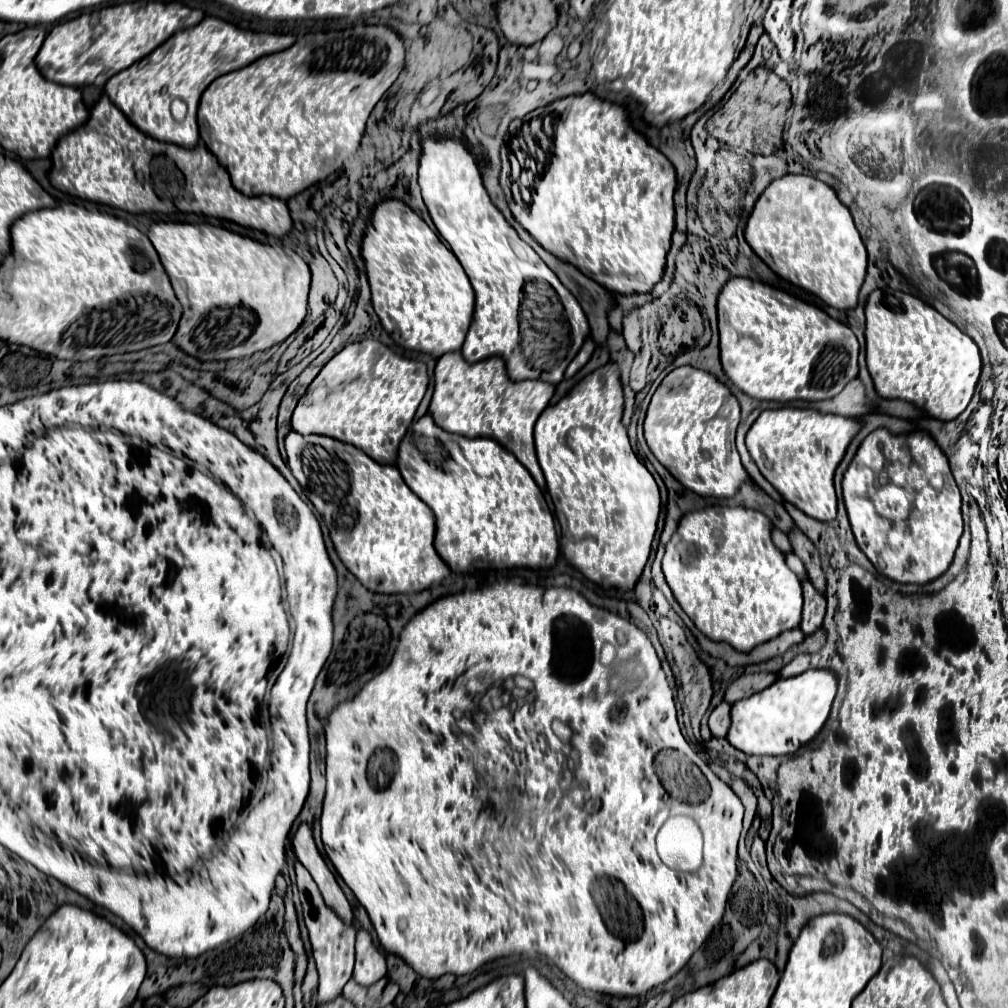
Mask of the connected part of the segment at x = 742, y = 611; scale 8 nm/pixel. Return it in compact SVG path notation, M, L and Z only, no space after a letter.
M710 506L682 516L678 530L666 544L662 570L682 610L714 642L728 642L740 652L798 628L802 616L802 586L798 576L788 568L786 556L772 542L772 520L758 510L744 506Z

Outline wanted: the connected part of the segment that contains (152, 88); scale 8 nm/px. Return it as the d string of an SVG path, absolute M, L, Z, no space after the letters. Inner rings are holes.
M204 18L198 26L194 28L186 28L186 30L178 30L170 40L166 40L166 44L158 46L150 56L142 58L138 64L132 64L130 68L114 74L104 90L108 94L108 98L112 100L114 106L118 106L124 116L130 116L130 120L134 120L134 124L138 124L142 128L142 132L150 132L150 136L160 136L160 140L174 140L174 144L186 144L186 146L194 146L200 142L200 130L198 130L198 122L196 122L196 114L198 114L198 104L200 104L200 96L202 92L210 86L210 82L214 82L216 78L234 72L238 68L248 66L250 62L266 56L266 54L274 54L274 52L282 52L286 48L290 48L294 44L296 36L294 34L268 34L268 32L248 32L242 28L236 28L220 18ZM174 98L180 98L188 104L188 114L186 120L178 122L172 118L170 114L170 102Z

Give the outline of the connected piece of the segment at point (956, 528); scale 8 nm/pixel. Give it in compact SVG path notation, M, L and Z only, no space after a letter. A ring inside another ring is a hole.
M886 428L874 430L866 436L850 462L842 488L856 542L878 574L902 584L926 584L948 570L962 536L962 496L950 472L948 458L928 432L894 436ZM908 532L918 534L914 540L908 540Z

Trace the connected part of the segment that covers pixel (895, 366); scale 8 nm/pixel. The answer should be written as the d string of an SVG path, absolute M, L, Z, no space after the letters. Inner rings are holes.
M874 290L864 310L866 360L878 396L912 402L938 420L958 418L972 400L982 372L982 358L974 340L940 312L900 290Z

